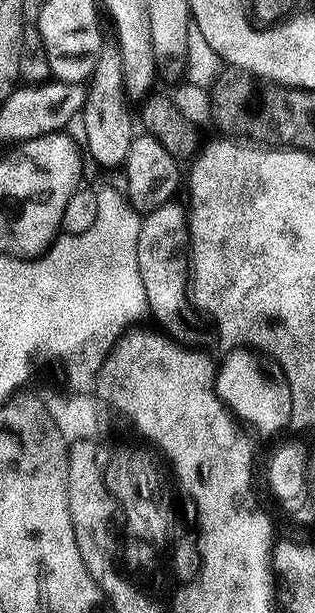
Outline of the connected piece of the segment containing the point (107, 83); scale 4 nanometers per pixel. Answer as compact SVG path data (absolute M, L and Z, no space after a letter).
M103 45L94 73L88 79L85 108L80 117L87 129L87 155L90 154L91 158L104 168L119 169L125 163L131 140L136 136L134 116L132 110L130 114L127 103L129 104L129 101L120 64L120 52L117 45Z

